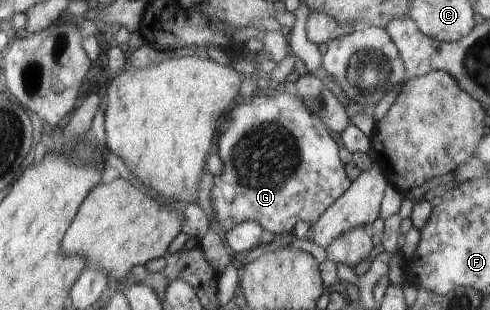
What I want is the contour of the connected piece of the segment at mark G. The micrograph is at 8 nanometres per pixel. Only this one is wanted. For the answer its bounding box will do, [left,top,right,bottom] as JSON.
[211,89,350,235]

